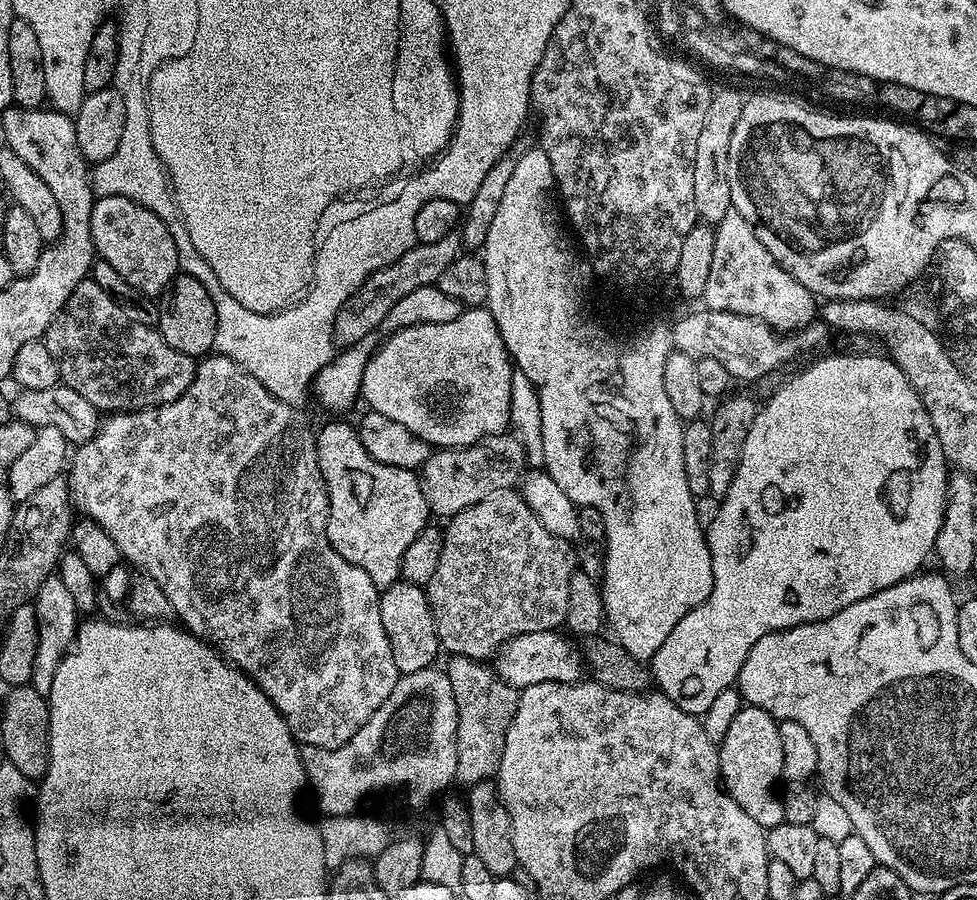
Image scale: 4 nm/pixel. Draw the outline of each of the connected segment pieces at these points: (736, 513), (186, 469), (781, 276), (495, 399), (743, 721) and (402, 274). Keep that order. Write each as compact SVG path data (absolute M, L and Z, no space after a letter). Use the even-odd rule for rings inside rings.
M887 355L881 356L824 356L821 360L813 362L809 368L801 370L797 376L792 376L768 401L759 405L756 417L754 418L754 426L750 426L750 434L746 434L746 446L742 446L742 458L738 462L738 470L734 474L734 482L730 482L730 490L726 490L726 494L719 501L720 509L716 512L716 517L712 520L712 525L707 525L706 535L708 538L708 549L712 555L712 589L708 595L708 601L704 604L692 608L684 618L669 634L669 637L662 642L662 646L658 646L658 650L654 653L650 661L650 676L654 681L655 687L663 692L666 698L670 698L670 702L674 702L674 706L678 706L682 710L686 710L686 714L697 718L704 718L709 715L714 706L714 702L719 696L725 695L729 690L728 687L735 685L739 678L739 672L742 670L743 663L746 662L747 656L751 652L751 648L763 635L768 635L771 632L779 632L783 629L790 629L799 626L799 624L816 623L822 619L828 619L834 614L838 614L842 610L846 610L846 606L850 606L854 602L862 602L862 598L870 598L875 592L886 590L890 586L900 584L904 580L909 580L911 576L917 575L921 571L920 568L927 562L928 556L933 555L936 547L936 539L938 538L938 530L942 526L942 518L944 517L944 507L946 506L946 490L948 489L948 478L950 475L950 465L944 459L944 451L938 442L938 434L934 430L934 422L930 422L930 414L926 414L926 406L922 406L922 398L918 398L918 394L914 390L914 386L910 386L910 382L906 378L906 374L902 374L902 370L896 363L893 362Z
M209 354L197 363L196 377L180 398L157 408L143 408L140 412L118 412L109 415L96 430L96 439L79 445L70 460L70 500L80 508L87 519L93 520L118 546L121 557L136 567L143 575L162 586L162 594L170 598L175 619L183 627L211 644L228 663L232 664L254 681L272 700L282 714L286 726L290 726L292 737L300 744L337 748L366 722L370 714L390 698L401 673L394 666L394 654L390 654L390 638L382 626L380 609L381 589L370 582L370 574L342 558L330 546L326 526L328 525L328 491L318 466L316 432L308 425L299 407L282 402L251 376L242 366L219 354Z
M730 211L714 227L714 262L710 262L710 279L706 281L702 297L708 308L753 316L781 334L797 332L817 319L817 297L782 270L774 254L758 242L758 234L754 234L750 222L746 222L742 214Z
M487 307L470 308L461 311L454 322L442 322L441 324L415 324L409 328L402 328L391 333L388 341L381 343L376 351L372 353L370 362L366 366L366 374L362 374L362 386L360 394L363 403L368 403L367 407L378 414L386 414L386 418L394 418L394 422L399 422L401 426L406 426L410 434L422 438L431 444L433 449L441 448L469 448L472 444L486 439L488 436L499 436L509 427L511 418L511 380L514 375L514 365L511 356L508 355L506 346L502 342L502 334L494 322L491 312Z
M742 706L726 738L719 741L720 778L725 792L758 826L773 828L784 823L784 802L781 793L776 792L776 783L782 780L782 738L780 725L770 713L762 708Z
M454 231L446 234L446 238L442 238L438 242L415 244L413 248L406 250L406 254L402 254L402 258L398 258L390 266L370 274L370 278L366 278L364 285L358 290L354 290L354 294L350 294L350 298L346 298L342 310L338 310L338 314L334 318L333 345L340 350L352 348L358 342L373 335L377 331L375 328L383 329L384 320L390 314L391 308L401 298L406 298L406 294L411 294L413 290L422 290L422 286L435 284L438 278L442 278L442 270L446 270L446 266L450 266L450 262L454 262L454 258L461 255L460 233Z

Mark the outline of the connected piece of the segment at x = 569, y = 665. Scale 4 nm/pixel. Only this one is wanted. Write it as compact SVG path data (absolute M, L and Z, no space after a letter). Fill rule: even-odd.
M559 631L522 634L509 640L494 657L494 671L497 676L518 690L538 686L538 682L558 682L574 684L585 675L586 665L579 647L572 648L573 641L567 635L559 636Z

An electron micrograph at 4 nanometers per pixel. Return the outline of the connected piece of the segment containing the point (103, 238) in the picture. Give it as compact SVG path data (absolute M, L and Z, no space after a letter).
M99 197L93 203L90 214L90 238L95 255L101 260L110 262L110 266L114 266L114 270L118 270L118 274L122 274L122 278L126 278L126 282L130 286L134 286L134 290L147 296L159 297L160 293L167 288L168 283L181 271L178 246L174 246L174 238L170 234L166 222L162 218L158 218L158 214L146 210L130 198Z

